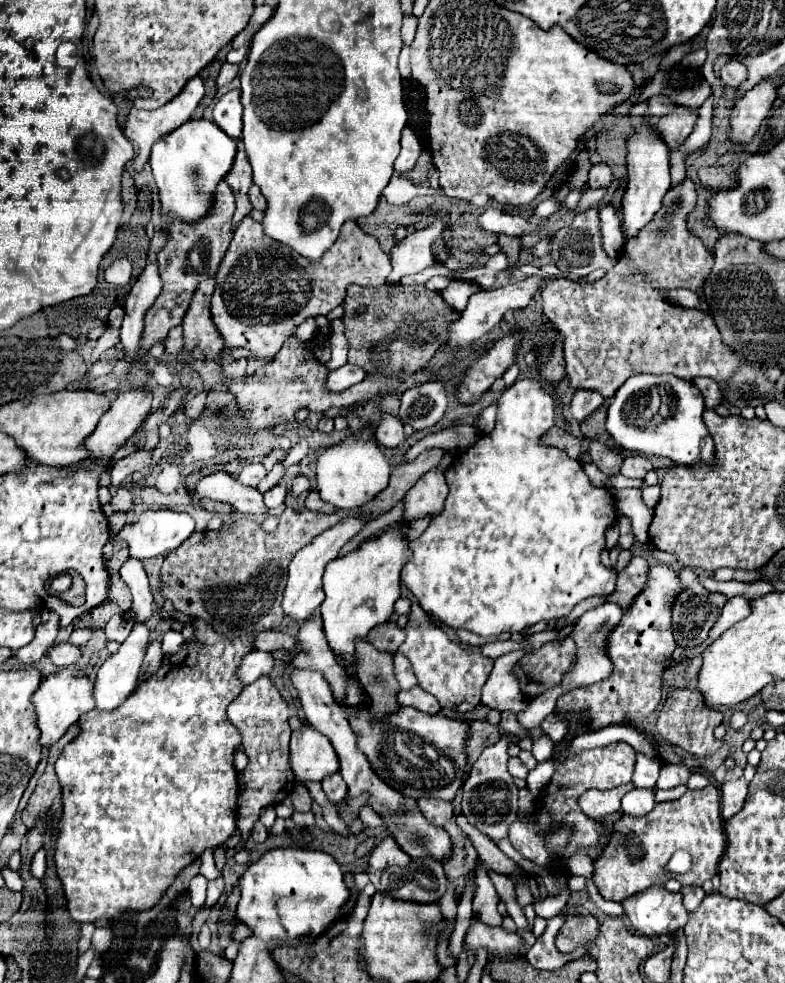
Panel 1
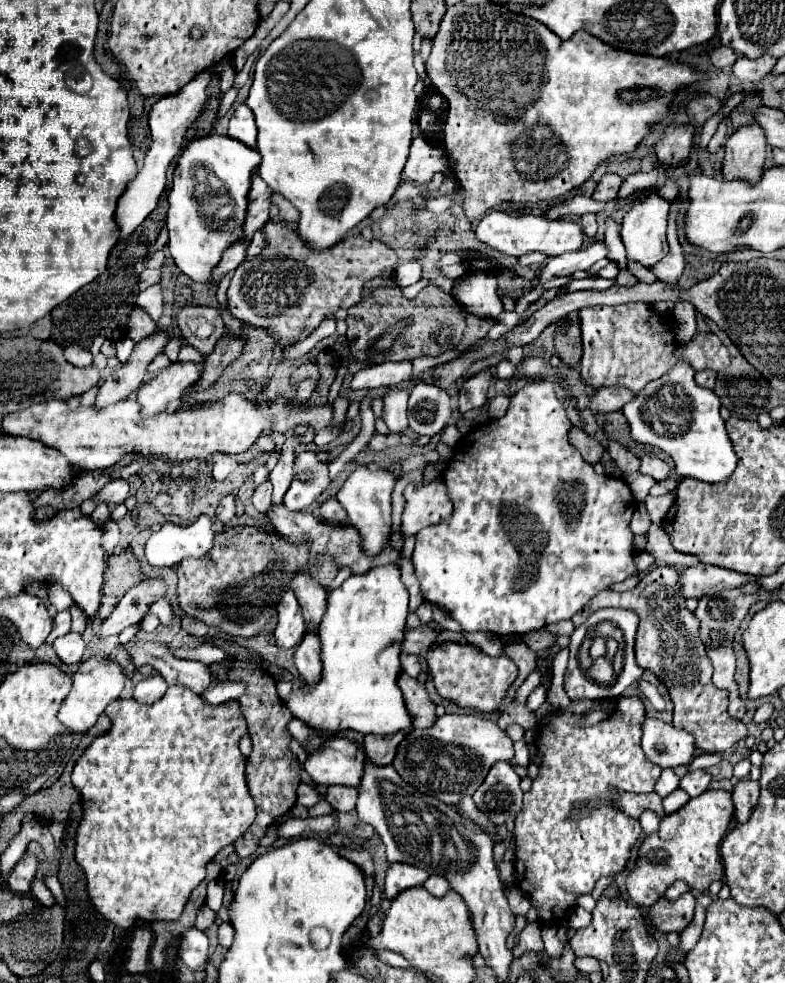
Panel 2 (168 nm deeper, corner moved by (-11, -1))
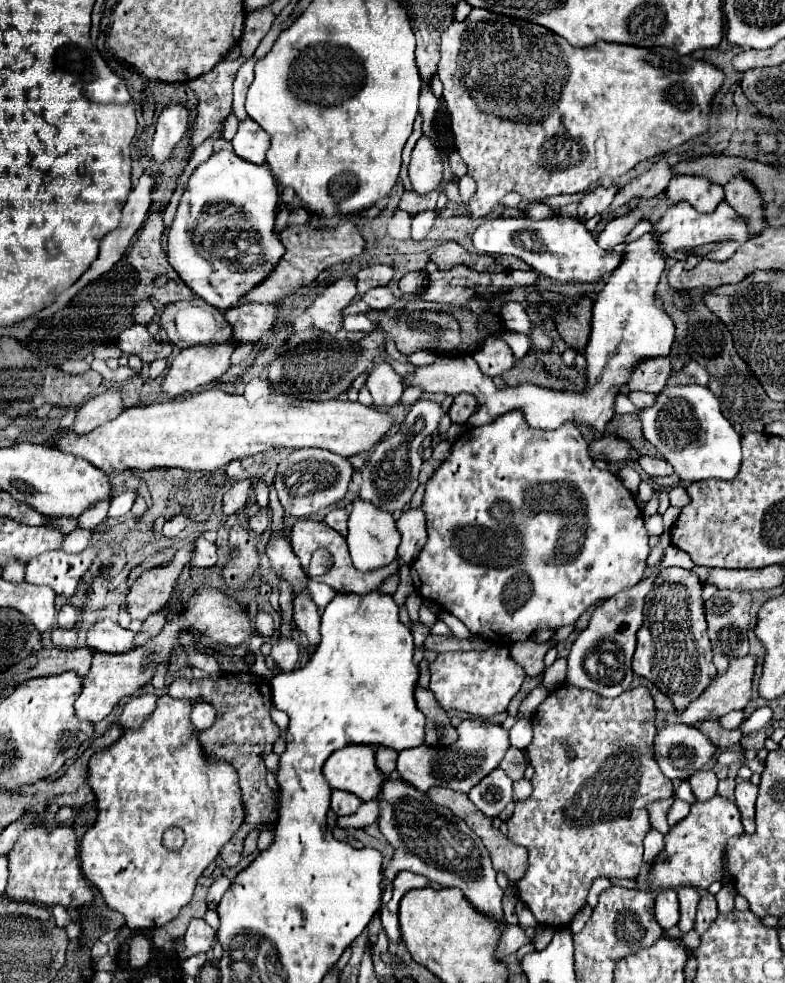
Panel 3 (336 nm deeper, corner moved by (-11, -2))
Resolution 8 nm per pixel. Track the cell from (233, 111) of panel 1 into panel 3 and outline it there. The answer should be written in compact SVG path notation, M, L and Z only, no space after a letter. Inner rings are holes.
M245 119L239 123L237 135L233 137L231 143L235 155L239 155L249 163L263 165L267 147L271 145L271 137L253 119Z

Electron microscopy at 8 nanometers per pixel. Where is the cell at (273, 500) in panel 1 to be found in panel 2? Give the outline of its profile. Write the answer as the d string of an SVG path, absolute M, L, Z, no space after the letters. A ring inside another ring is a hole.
M301 452L295 458L295 474L283 504L289 510L307 510L321 492L329 490L327 464L319 462L315 452Z

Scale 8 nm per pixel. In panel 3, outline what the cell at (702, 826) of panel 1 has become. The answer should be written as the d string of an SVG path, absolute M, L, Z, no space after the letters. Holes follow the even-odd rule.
M711 797L709 801L697 801L691 805L691 813L669 829L665 835L665 849L659 853L651 867L651 887L653 889L679 889L695 887L707 889L711 883L723 879L723 857L725 847L731 837L743 833L739 809L733 801L725 797Z

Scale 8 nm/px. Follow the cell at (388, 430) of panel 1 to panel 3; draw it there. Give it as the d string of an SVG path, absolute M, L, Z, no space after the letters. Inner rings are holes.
M381 361L367 379L367 389L373 395L375 405L391 407L399 403L403 393L403 379L393 371L393 367L385 361Z

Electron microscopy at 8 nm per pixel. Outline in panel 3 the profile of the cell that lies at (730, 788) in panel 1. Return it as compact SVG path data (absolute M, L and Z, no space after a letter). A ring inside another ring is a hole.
M741 781L735 787L735 803L741 811L741 821L745 827L745 833L755 833L755 799L757 799L757 787L751 781Z

